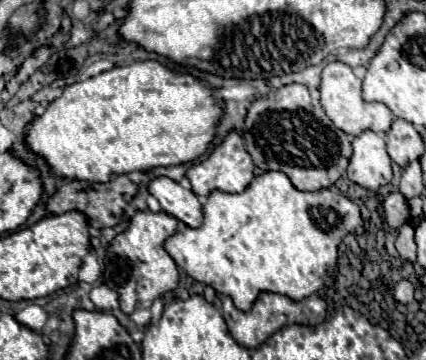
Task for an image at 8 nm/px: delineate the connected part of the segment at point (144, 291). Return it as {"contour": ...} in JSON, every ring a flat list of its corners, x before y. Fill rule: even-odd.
{"contour":[[141,211,135,213,135,217,131,219,131,225,125,233,117,235,109,249,107,249,107,257,105,257,105,271,103,271,103,283,109,285,111,289,115,289,119,293,119,301,121,301,121,311,131,315,135,309,139,307,151,307,153,301,169,291,175,291,179,285,179,271,175,261,171,259,171,255,165,251,165,241,175,235,179,231,179,221,167,213,151,213,151,211]]}

